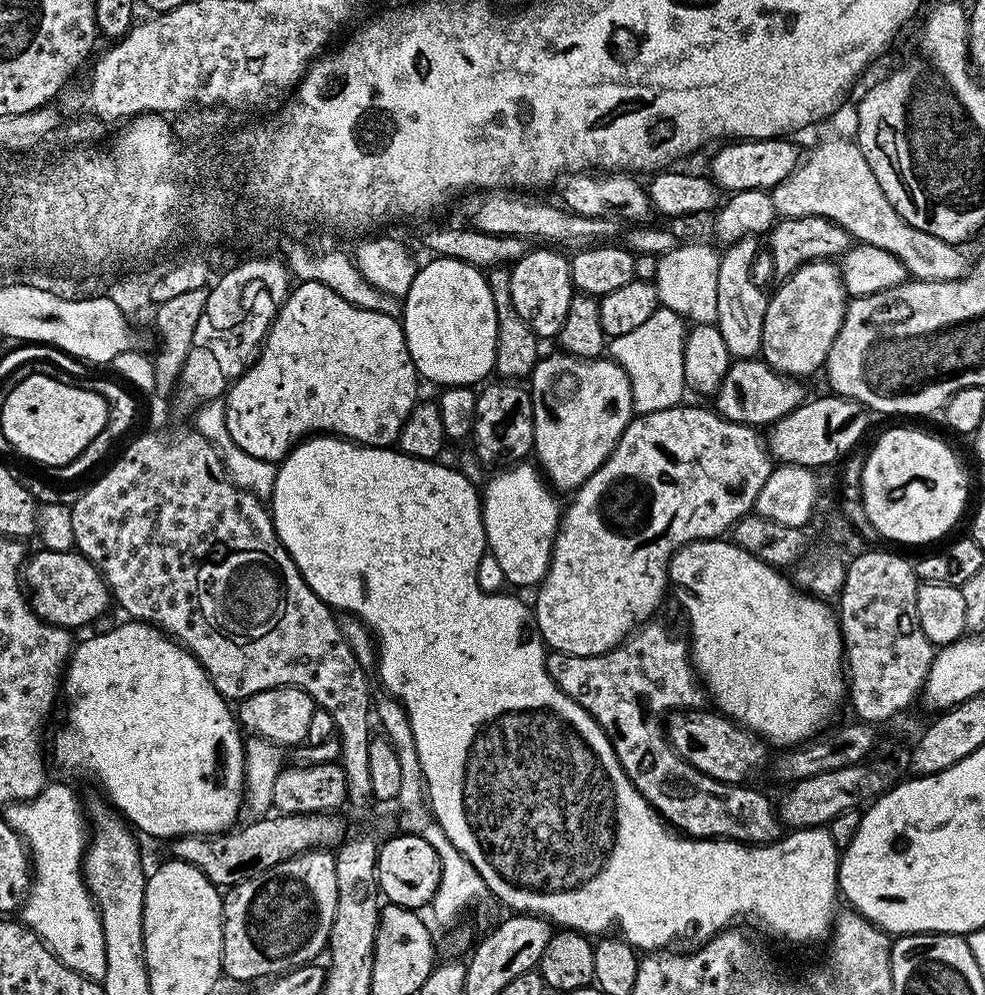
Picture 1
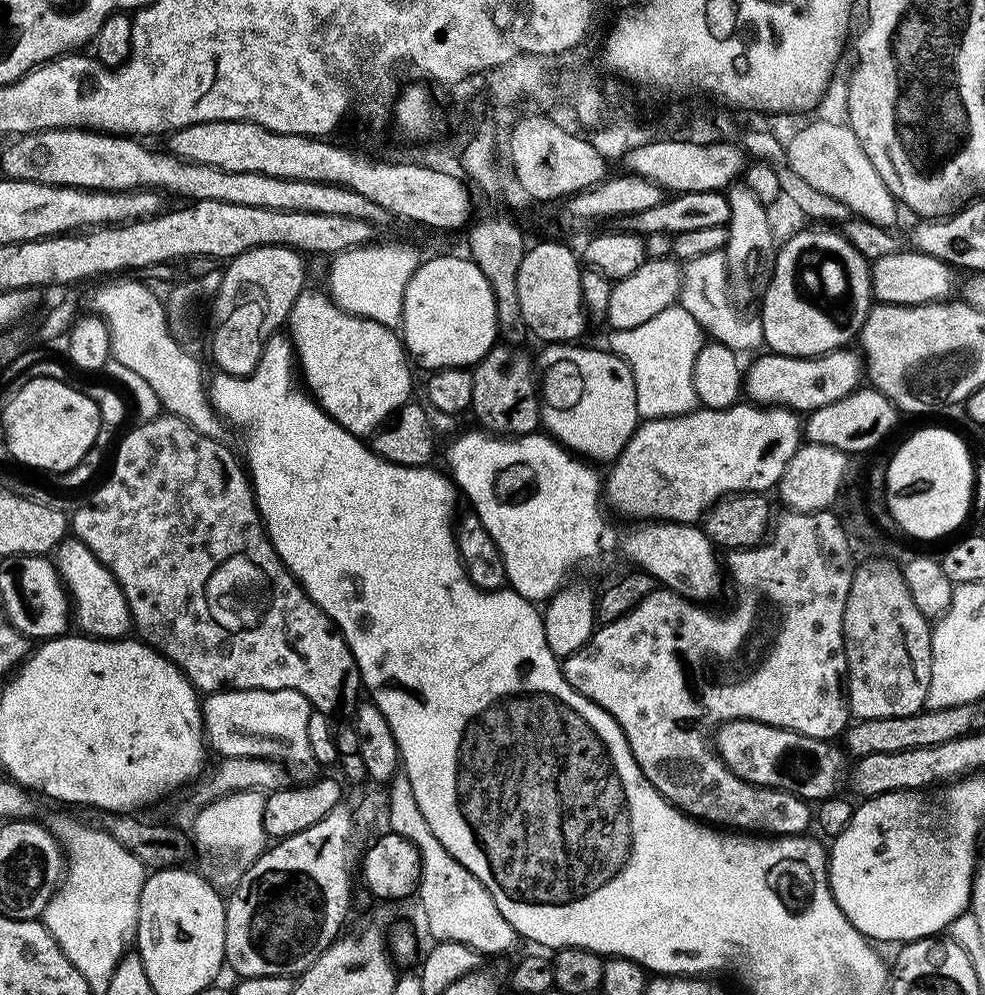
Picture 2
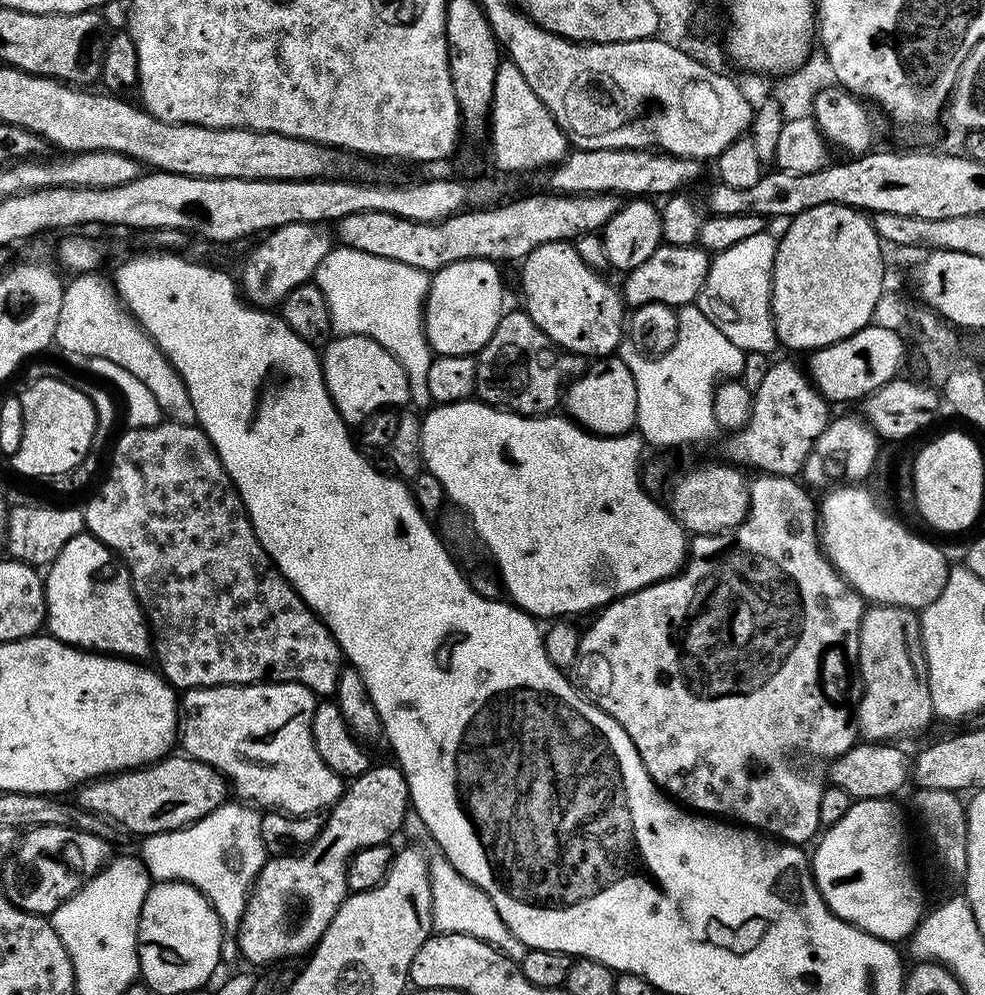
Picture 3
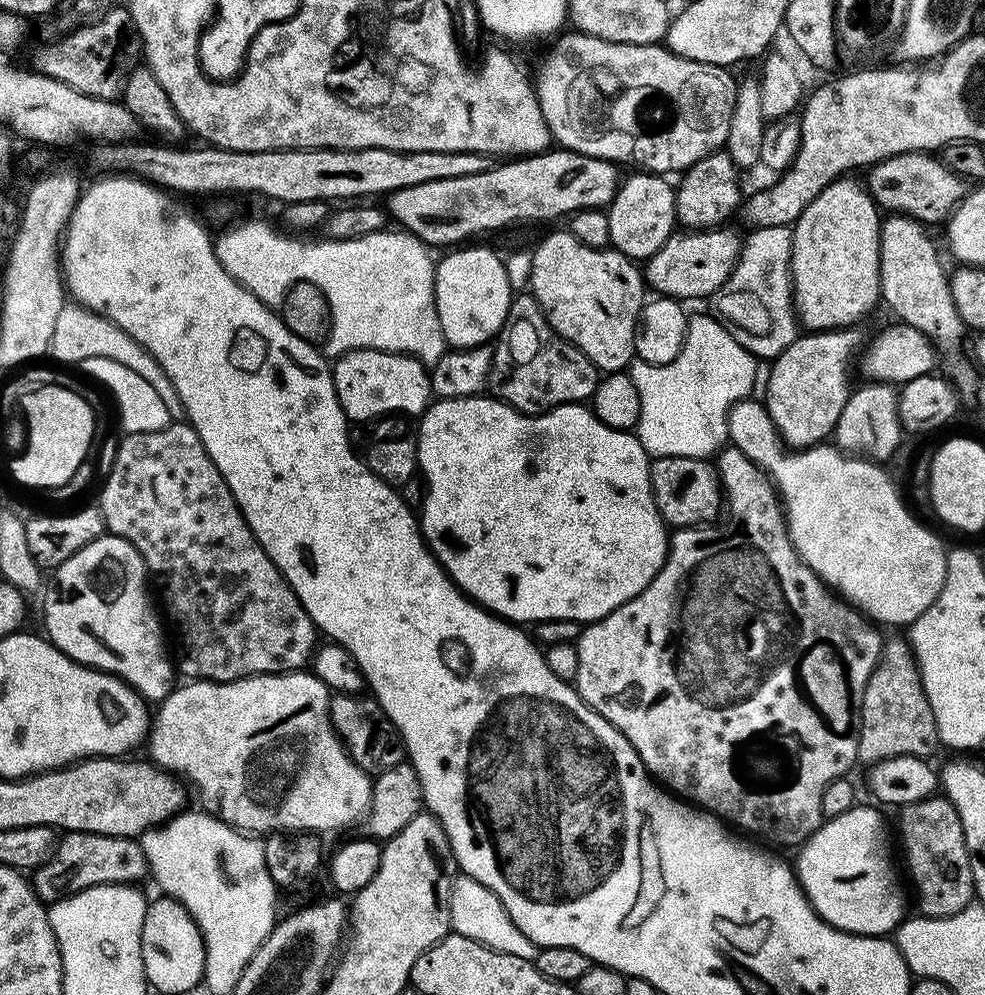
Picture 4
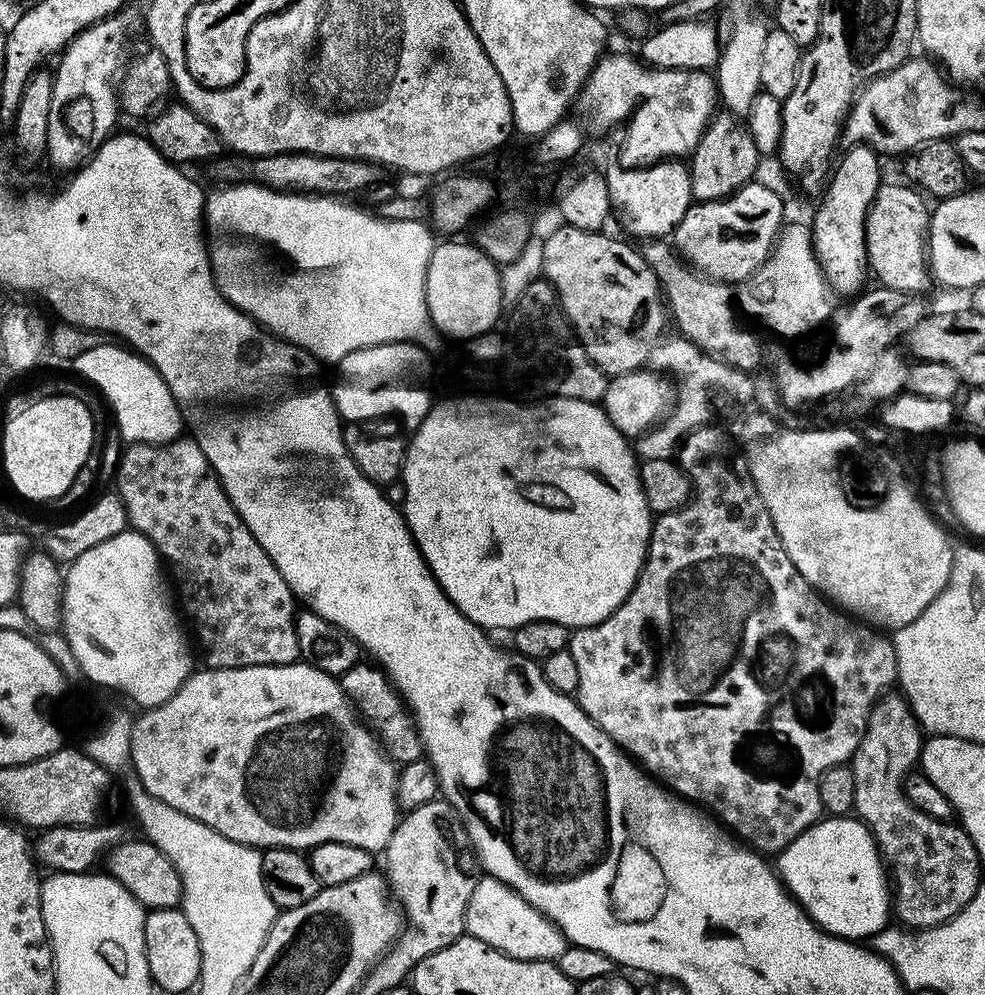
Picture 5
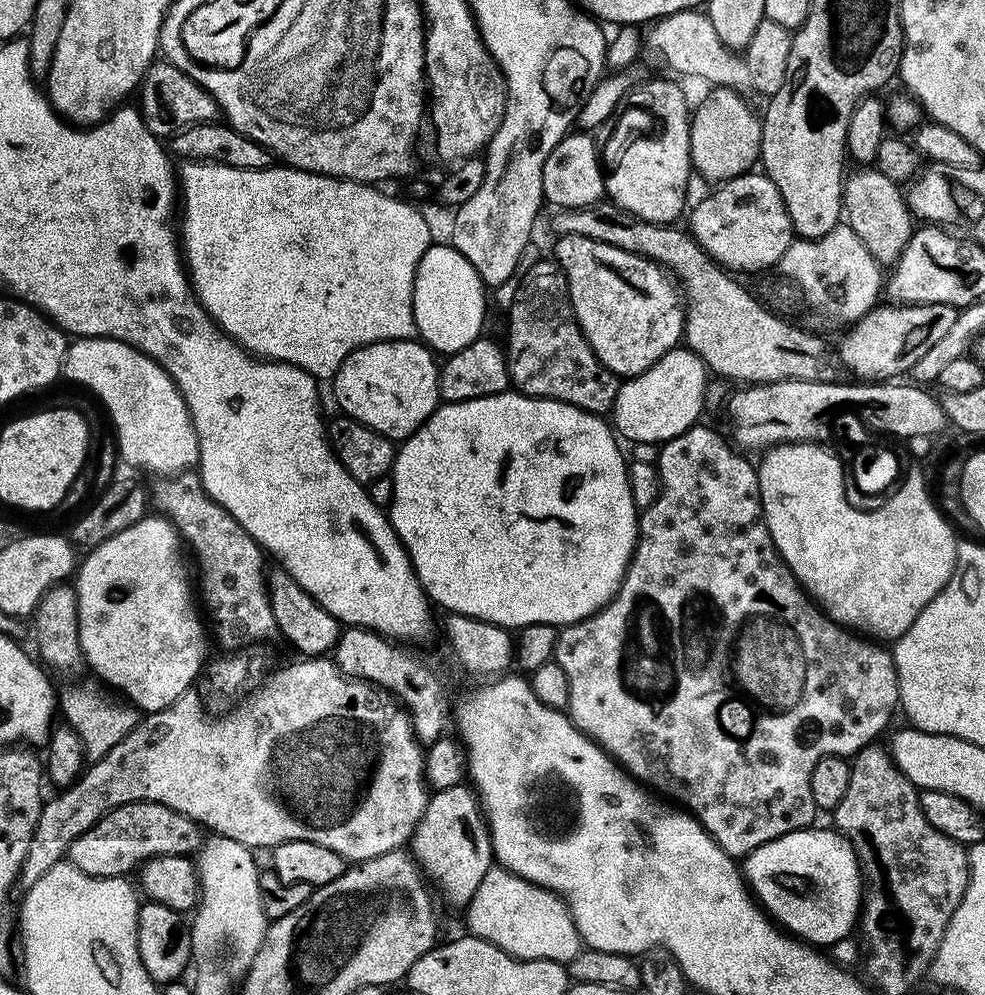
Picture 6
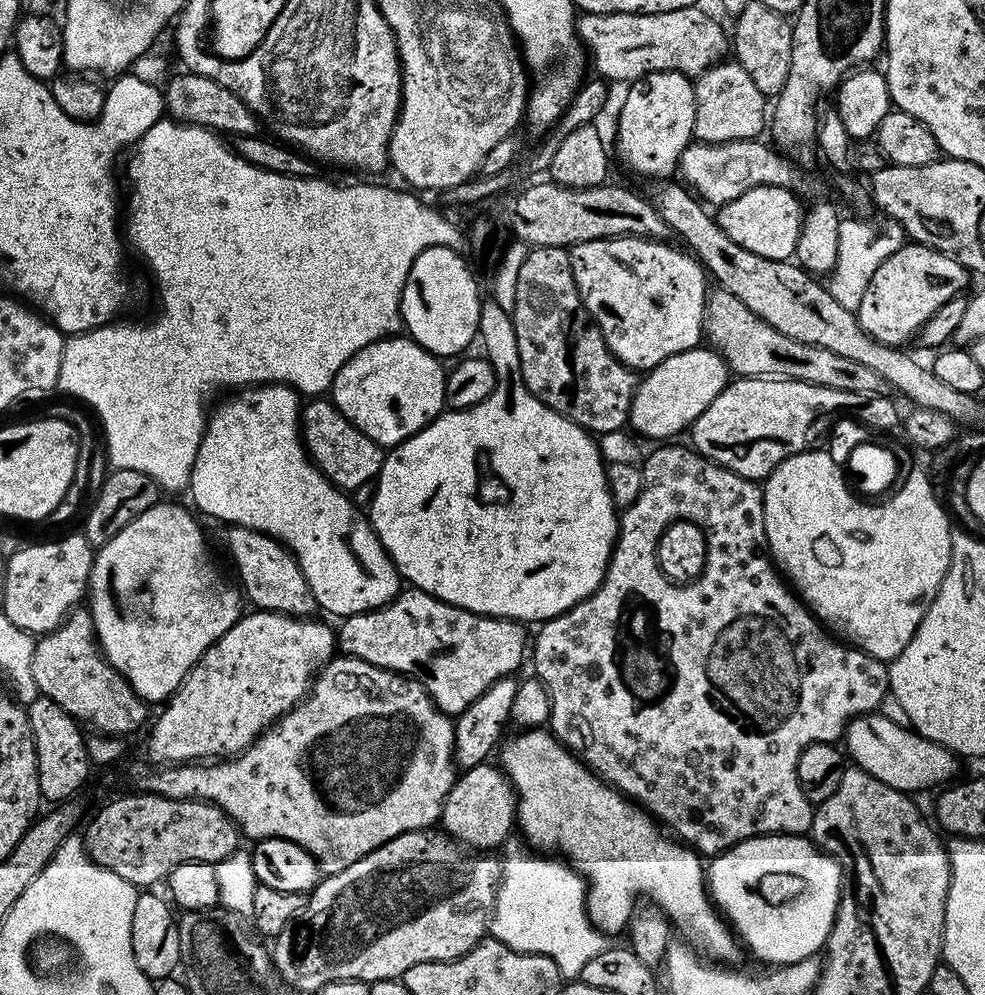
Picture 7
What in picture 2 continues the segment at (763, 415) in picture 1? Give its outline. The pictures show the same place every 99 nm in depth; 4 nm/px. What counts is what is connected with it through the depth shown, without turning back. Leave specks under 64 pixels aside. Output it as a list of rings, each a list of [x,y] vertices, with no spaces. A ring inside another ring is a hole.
[[[845,346],[834,352],[821,356],[783,356],[769,351],[768,356],[760,356],[753,362],[742,376],[742,392],[753,404],[789,408],[797,414],[807,414],[822,406],[830,406],[830,402],[838,402],[838,398],[846,398],[846,394],[855,392],[862,384],[862,356],[859,351]]]

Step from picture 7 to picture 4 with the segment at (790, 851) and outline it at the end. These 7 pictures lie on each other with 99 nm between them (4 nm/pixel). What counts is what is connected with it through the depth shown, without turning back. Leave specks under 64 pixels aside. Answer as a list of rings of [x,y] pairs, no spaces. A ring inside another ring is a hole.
[[[857,806],[846,810],[846,814],[825,819],[817,832],[799,845],[796,864],[794,860],[794,875],[816,913],[835,928],[855,932],[858,936],[883,937],[891,933],[906,916],[904,896],[896,881],[896,868],[888,864],[888,828],[880,817],[881,809],[876,808]]]

